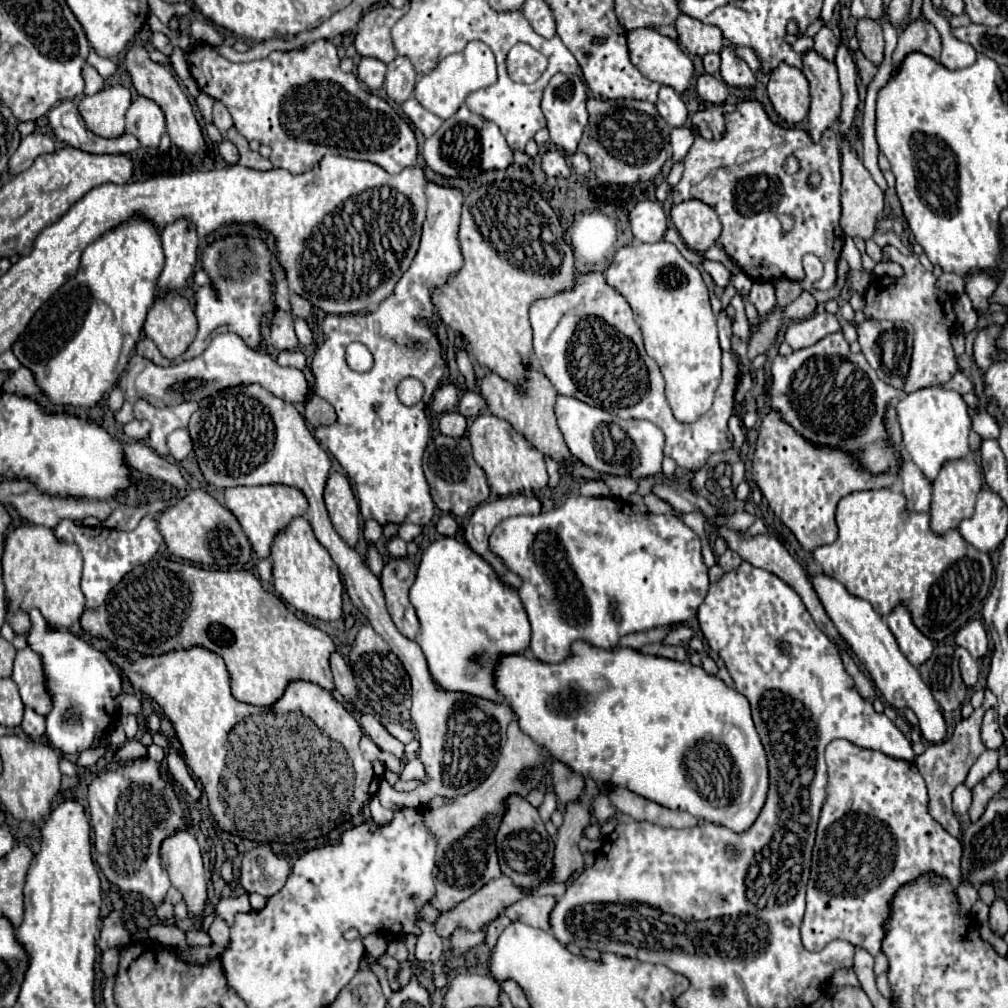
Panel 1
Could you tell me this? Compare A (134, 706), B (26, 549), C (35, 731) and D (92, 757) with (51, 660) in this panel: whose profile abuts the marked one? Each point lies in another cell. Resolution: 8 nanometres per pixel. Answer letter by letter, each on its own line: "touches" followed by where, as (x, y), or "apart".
A: touches (117, 701)
B: touches (44, 618)
C: touches (45, 726)
D: touches (83, 751)

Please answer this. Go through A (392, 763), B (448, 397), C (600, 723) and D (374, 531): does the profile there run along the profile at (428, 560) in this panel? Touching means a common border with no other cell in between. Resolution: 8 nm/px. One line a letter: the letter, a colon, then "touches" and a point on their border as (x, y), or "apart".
A: apart
B: apart
C: touches (494, 667)
D: apart

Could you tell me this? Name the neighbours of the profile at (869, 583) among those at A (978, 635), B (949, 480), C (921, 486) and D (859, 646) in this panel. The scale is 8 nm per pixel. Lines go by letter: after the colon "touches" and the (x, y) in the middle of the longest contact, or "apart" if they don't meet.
A: touches (964, 623)
B: touches (934, 531)
C: touches (907, 506)
D: touches (852, 593)

